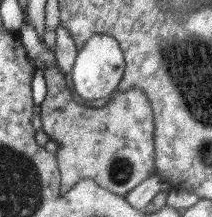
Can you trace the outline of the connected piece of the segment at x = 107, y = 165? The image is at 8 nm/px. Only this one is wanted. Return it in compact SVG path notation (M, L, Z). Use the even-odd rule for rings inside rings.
M51 66L44 69L44 78L46 81L47 93L43 104L39 105L41 112L38 116L42 121L42 130L47 133L51 141L57 141L59 147L56 153L58 161L58 170L60 171L60 190L65 192L69 191L79 180L89 177L105 189L112 191L115 195L126 196L136 185L139 185L142 181L145 181L149 177L149 173L153 171L155 167L155 150L154 150L154 119L153 112L147 96L143 94L140 89L130 89L129 91L118 91L118 89L111 95L112 99L103 108L97 109L93 107L80 106L79 103L75 103L69 96L69 90L65 85L64 74L62 74L57 68Z

